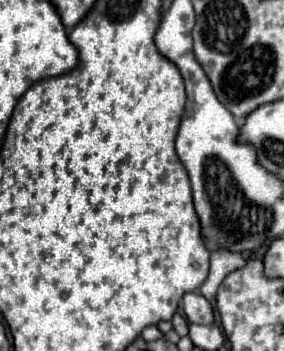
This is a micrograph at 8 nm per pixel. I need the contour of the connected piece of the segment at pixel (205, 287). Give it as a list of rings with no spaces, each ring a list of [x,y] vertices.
[[[214,249],[210,253],[210,273],[208,273],[208,279],[200,287],[200,293],[208,301],[212,301],[216,297],[216,291],[218,291],[220,283],[224,281],[224,277],[230,271],[242,269],[246,263],[248,263],[248,257],[242,257],[240,253],[228,253],[226,249]]]

